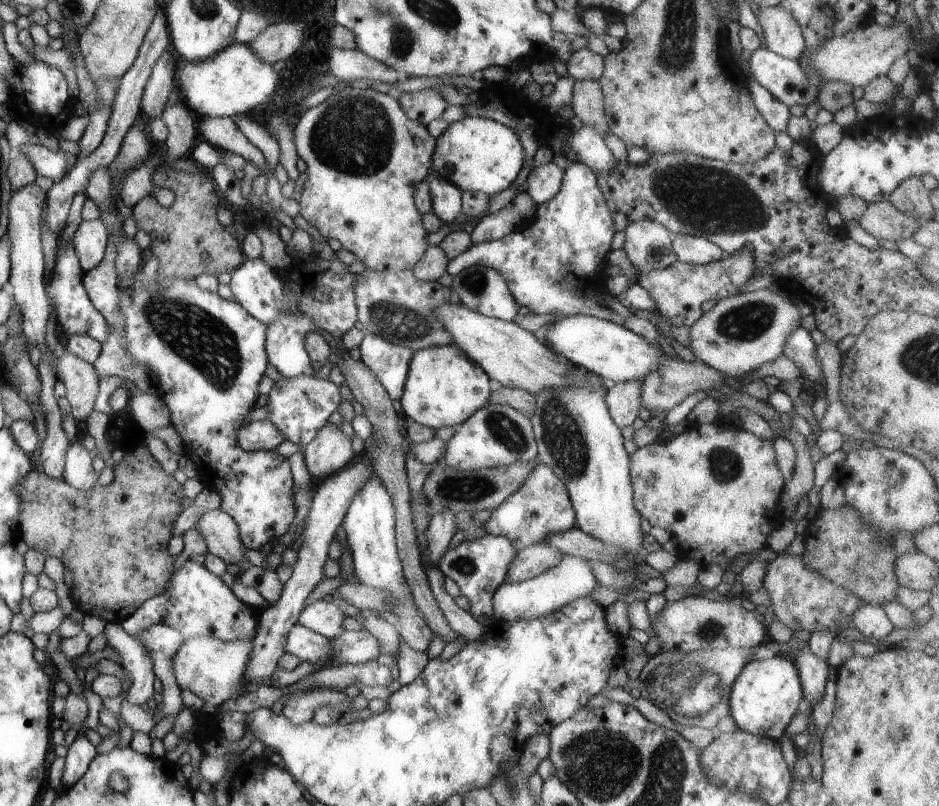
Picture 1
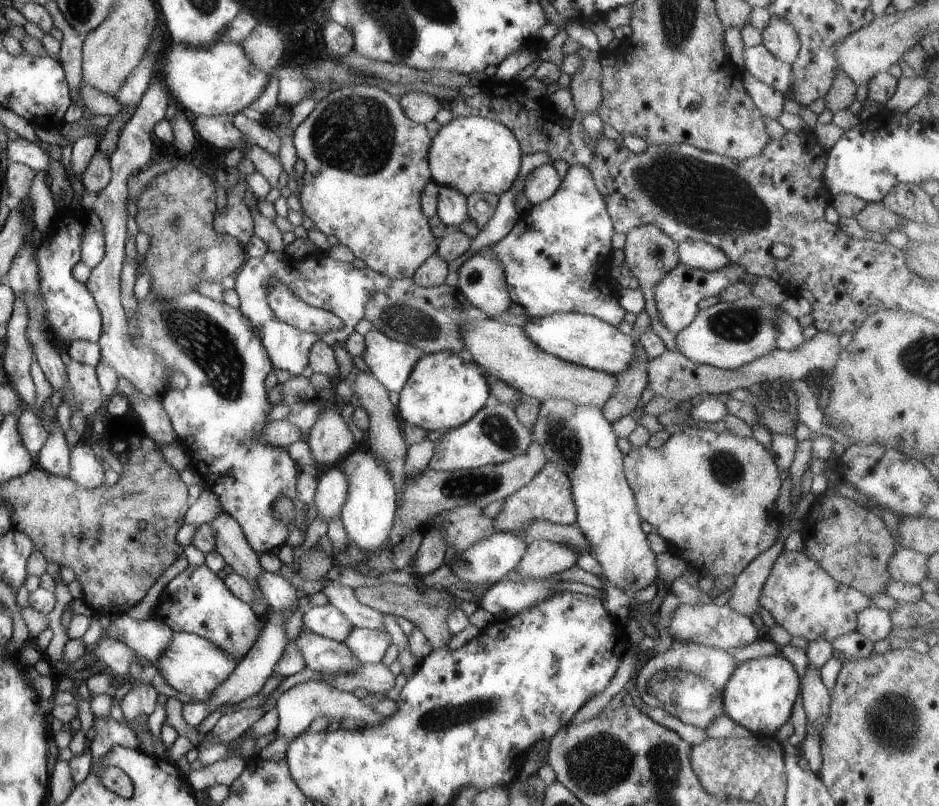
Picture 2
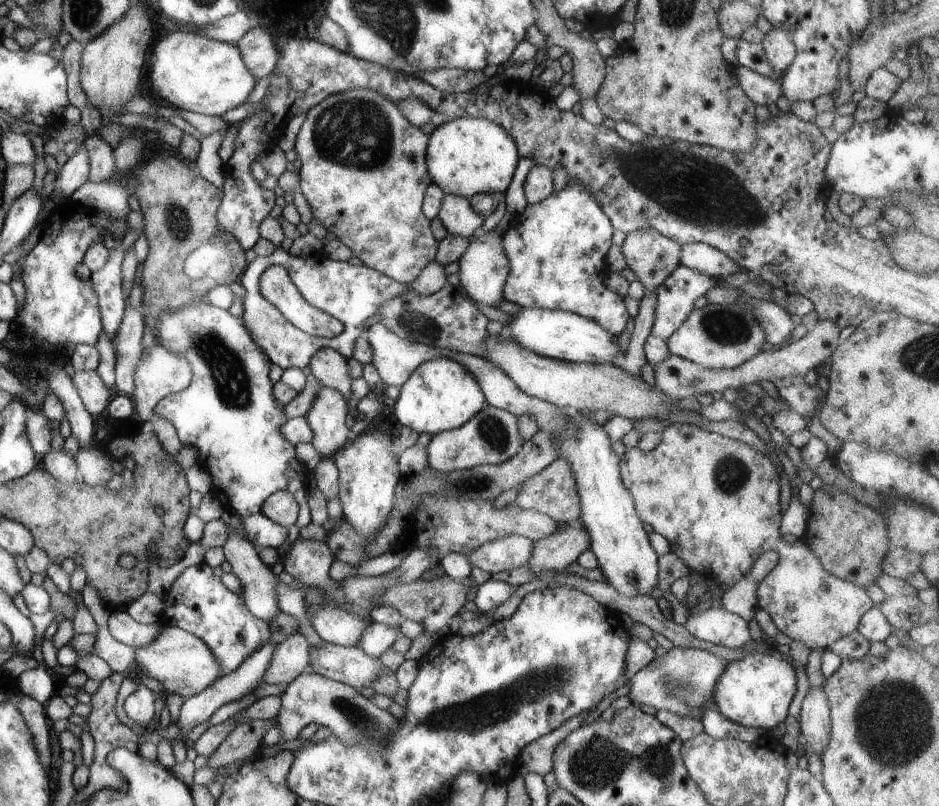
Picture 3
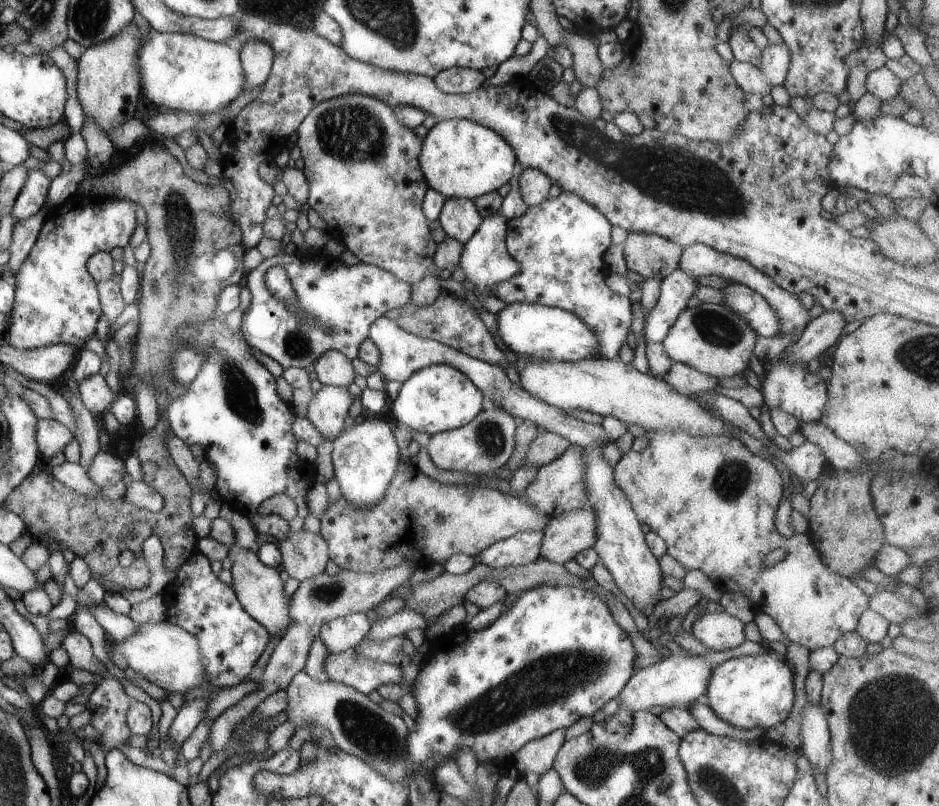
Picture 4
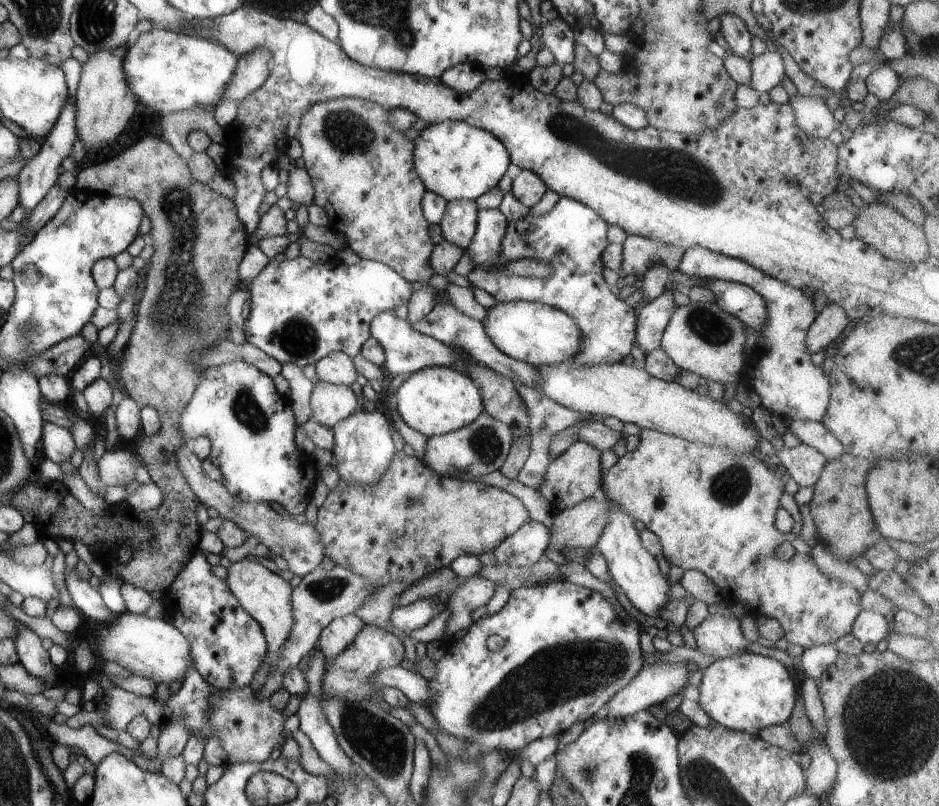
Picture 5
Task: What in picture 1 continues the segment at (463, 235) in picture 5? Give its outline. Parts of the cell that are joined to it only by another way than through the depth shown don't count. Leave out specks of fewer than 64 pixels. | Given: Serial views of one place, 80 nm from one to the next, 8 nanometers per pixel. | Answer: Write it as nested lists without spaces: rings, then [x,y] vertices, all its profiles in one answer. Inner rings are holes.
[[[432,170],[426,178],[432,199],[432,212],[443,222],[454,221],[463,212],[462,191]]]

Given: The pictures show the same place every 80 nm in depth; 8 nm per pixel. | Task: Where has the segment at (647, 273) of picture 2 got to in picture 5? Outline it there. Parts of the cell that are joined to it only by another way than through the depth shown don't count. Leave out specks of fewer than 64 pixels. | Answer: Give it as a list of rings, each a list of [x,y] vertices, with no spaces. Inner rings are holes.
[[[628,235],[621,244],[623,246],[620,277],[630,281],[638,274],[644,274],[653,264],[664,264],[669,271],[678,269],[678,265],[684,256],[685,249],[653,241],[641,236]]]

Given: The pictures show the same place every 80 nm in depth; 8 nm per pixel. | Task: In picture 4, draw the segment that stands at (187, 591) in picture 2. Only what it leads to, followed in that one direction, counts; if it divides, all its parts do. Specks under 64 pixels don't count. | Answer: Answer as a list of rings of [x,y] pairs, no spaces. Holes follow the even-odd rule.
[[[196,552],[177,570],[164,593],[166,618],[198,639],[206,682],[213,687],[230,688],[249,680],[252,668],[271,638],[264,626],[244,610],[231,585],[223,583],[214,574],[210,561]]]

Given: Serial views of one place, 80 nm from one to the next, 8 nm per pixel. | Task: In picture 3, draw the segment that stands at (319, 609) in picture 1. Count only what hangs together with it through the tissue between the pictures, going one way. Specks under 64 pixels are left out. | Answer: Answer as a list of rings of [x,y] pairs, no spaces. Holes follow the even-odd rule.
[[[320,609],[308,618],[324,643],[345,647],[356,647],[363,630],[372,623],[340,609]]]

